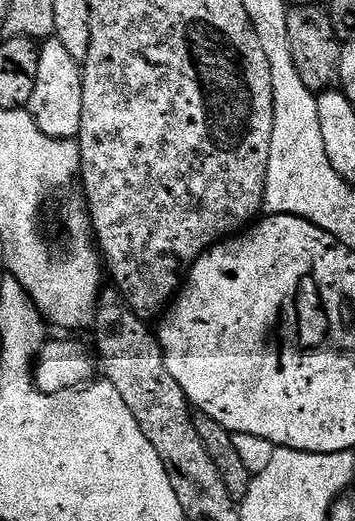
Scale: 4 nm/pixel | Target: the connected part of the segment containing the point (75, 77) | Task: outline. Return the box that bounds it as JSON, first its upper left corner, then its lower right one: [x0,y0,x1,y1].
[27,37,83,141]

